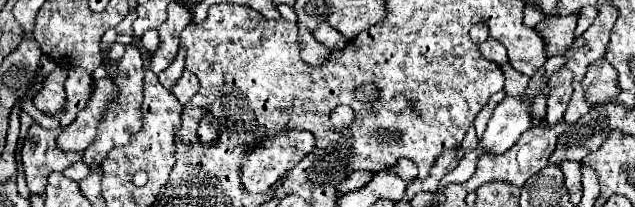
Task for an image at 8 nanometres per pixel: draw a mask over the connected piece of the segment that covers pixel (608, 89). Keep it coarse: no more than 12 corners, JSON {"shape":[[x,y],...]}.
{"shape":[[606,59],[588,65],[582,87],[588,103],[612,101],[616,73]]}

